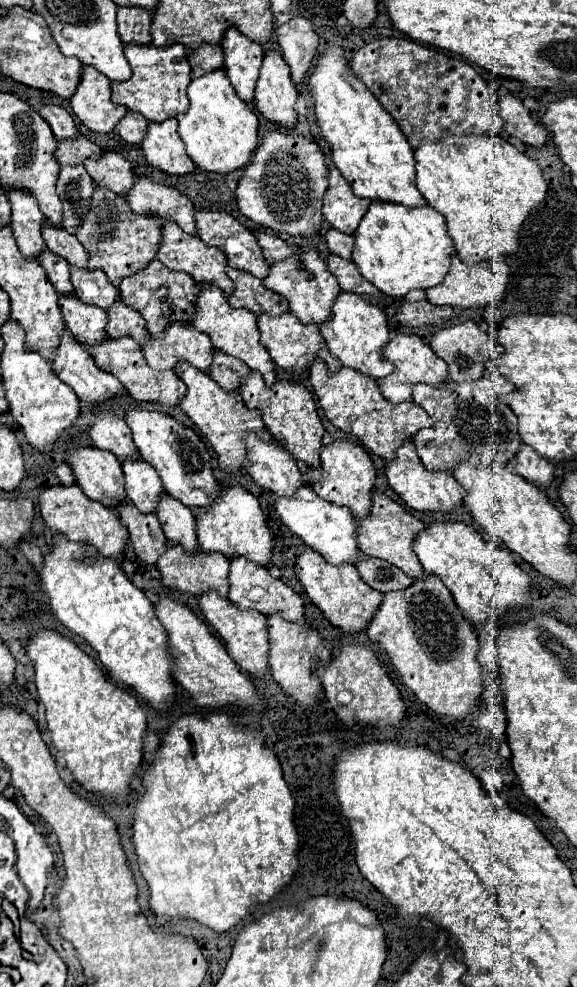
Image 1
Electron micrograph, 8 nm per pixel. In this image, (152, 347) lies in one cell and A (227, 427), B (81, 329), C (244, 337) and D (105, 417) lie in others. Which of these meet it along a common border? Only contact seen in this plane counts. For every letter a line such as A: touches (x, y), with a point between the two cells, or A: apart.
A: touches (191, 366)
B: apart
C: touches (205, 333)
D: apart

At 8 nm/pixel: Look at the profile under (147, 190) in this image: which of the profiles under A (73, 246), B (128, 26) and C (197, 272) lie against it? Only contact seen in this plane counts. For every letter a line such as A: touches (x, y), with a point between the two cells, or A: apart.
A: apart
B: apart
C: touches (179, 226)

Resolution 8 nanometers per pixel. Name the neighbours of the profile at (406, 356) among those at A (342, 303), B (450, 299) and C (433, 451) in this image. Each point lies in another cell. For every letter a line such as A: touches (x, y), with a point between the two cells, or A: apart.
A: touches (386, 359)
B: apart
C: touches (425, 383)

